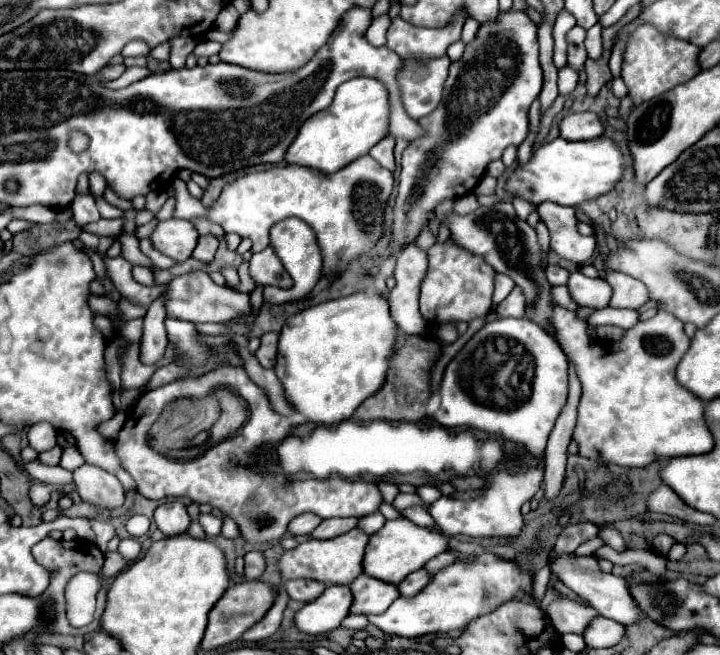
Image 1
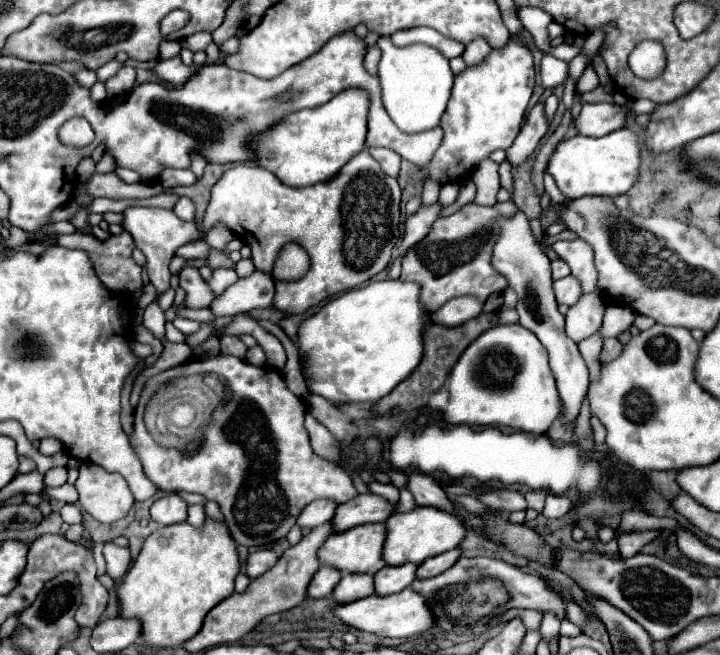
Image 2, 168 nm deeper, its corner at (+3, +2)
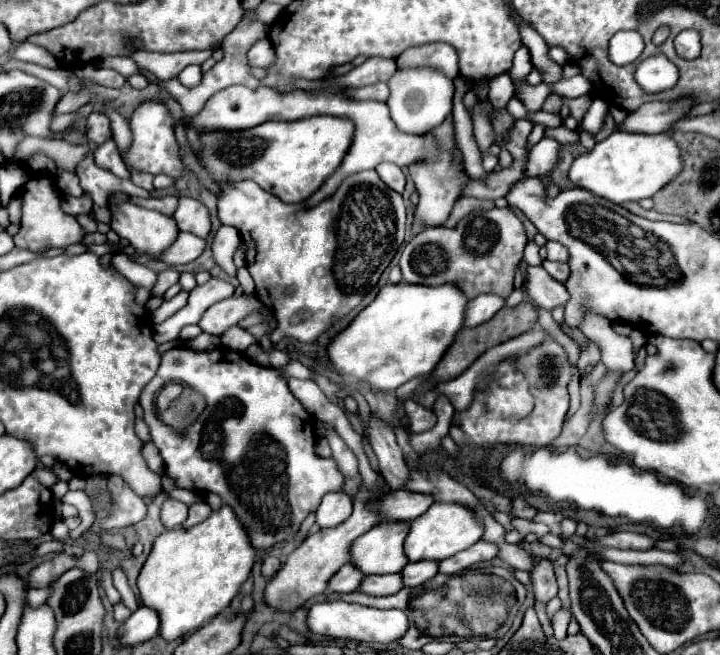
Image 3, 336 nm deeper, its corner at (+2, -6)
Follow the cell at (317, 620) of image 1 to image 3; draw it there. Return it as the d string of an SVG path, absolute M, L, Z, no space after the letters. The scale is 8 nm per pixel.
M385 574L385 576L365 576L359 590L369 596L389 596L403 588L401 574Z

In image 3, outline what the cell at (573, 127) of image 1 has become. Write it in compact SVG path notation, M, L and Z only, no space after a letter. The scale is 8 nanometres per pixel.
M677 100L677 102L649 102L639 106L639 110L629 112L623 124L617 124L621 132L641 132L641 134L659 134L671 130L671 124L681 120L689 108L693 106L691 100Z

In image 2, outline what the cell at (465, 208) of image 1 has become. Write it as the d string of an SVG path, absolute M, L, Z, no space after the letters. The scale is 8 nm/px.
M482 160L472 170L472 180L478 188L474 202L482 206L494 206L496 194L500 190L500 178L498 178L498 164L492 160Z

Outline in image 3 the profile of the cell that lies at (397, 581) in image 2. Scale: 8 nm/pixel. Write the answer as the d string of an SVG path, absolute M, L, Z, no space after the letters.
M421 560L421 562L409 562L403 570L403 586L405 588L421 588L427 580L431 580L437 574L437 562L433 560Z

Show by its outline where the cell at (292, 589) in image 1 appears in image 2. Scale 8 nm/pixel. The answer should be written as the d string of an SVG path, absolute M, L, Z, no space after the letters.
M328 564L322 566L314 574L314 578L312 578L310 586L308 586L308 596L310 598L330 598L332 596L332 590L340 582L340 578L342 578L342 572L340 570L332 568Z

